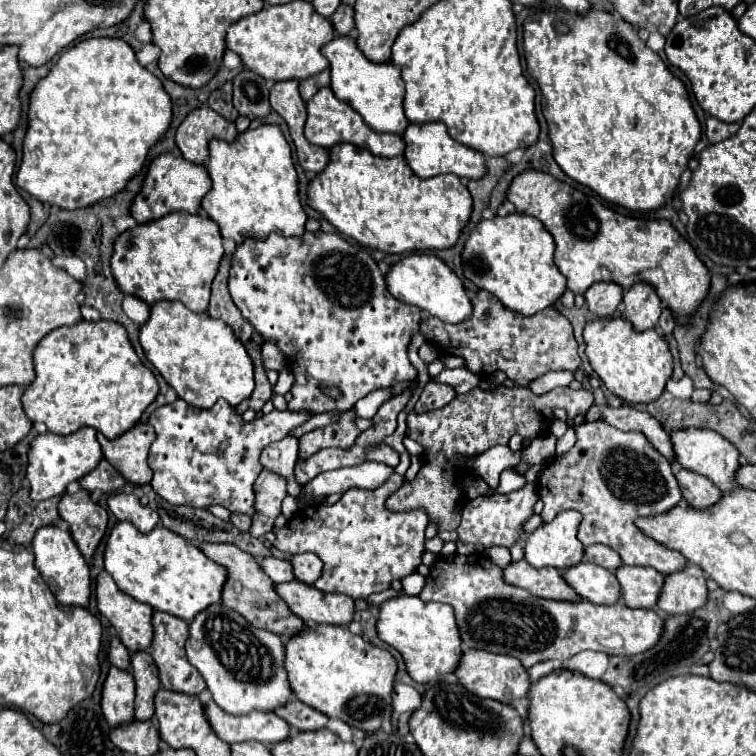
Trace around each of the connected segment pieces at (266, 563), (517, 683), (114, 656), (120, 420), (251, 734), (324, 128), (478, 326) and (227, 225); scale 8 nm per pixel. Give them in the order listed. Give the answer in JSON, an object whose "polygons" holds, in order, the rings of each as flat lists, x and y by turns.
{"polygons":[[[268,556,268,558,264,558,260,562,260,570,264,570,264,574,268,574,274,584,294,580,294,576,290,572,290,562,288,560,280,560,280,558]],[[464,648,462,658,460,658,454,674,466,690,470,690,472,694,476,694,480,698,490,698,490,700,498,700,502,704,510,704,516,698,528,696,530,678,526,674,526,668,520,666,520,662,516,658,510,658,504,654,492,654,486,650]],[[118,638,110,640,108,660,110,660,112,666,116,666,120,670,128,670,130,668,130,654,128,654,128,650,122,646,122,642]],[[112,320,62,326,44,336,34,350,36,378,22,394,22,406,32,422,44,422,54,434,72,434,82,426,118,438,154,402,158,382,140,362,122,324]],[[214,700,204,702,204,712,210,728,224,742,246,742,256,740,264,746,282,742,290,736,290,726,282,722,274,712,250,712,250,714,226,714,216,706]],[[322,88,318,90,308,102,306,102,306,124,304,124,304,136,312,142,318,144,322,148,330,148,338,142,350,142,354,146,362,146,366,150,370,150,376,156,402,156,404,154,404,144,402,138,398,134,382,134,372,130,370,126,366,126,362,122,362,116,358,116,350,106,346,106,346,102,340,102,334,92,330,88]],[[478,290,472,298,472,316,460,324,442,324,434,316,422,316,420,334,438,352,444,350,450,356,460,356,466,368,474,374,492,376,502,370,516,386,528,388,528,384,547,372,569,370,576,372,580,366,578,344,572,334,572,324,554,308,548,306,542,312,522,318,512,310,506,310,494,294]],[[262,124,258,128,248,128,246,132,240,132,234,142,224,142,218,138,210,140,208,162,204,166,212,178,212,188,202,198,202,208,218,224,222,238,228,238,240,244,246,238,264,240,268,238,270,232,278,232,282,236,304,234,306,212,300,206,300,198,298,198,298,178,296,178,296,170,292,162,292,150,278,126]]]}

